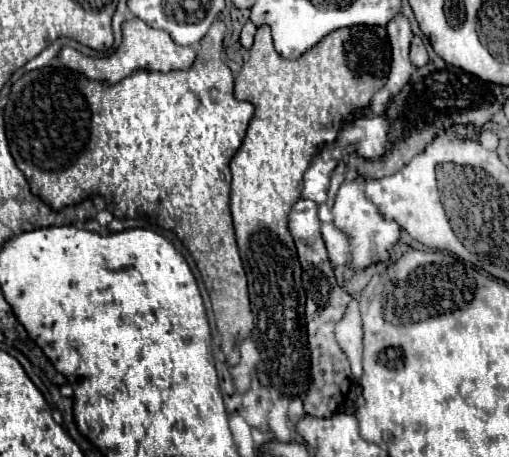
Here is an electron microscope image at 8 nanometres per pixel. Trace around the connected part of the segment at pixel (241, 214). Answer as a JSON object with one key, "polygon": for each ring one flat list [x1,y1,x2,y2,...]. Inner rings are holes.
{"polygon":[[261,25,255,35,255,43,249,51,249,59,243,63,241,73,235,79,233,93,241,101,249,101,255,107,255,115,249,123,247,137,231,159,231,215,235,211,235,233,241,253,241,261,249,281,249,301,255,315,255,327,251,341,259,347,261,363,265,367,271,385,285,399,303,399,311,387,311,353,307,347,307,321,305,321,305,289,301,283,301,265,297,259,295,243,287,229,287,215,295,201,301,197,303,175,311,167,311,159,319,155,325,145,331,145,345,123,353,121,363,109,367,109,371,97,387,83,391,67,391,45,383,27,345,27,329,33,313,49,295,61,285,61,277,55,271,41,271,31]]}

